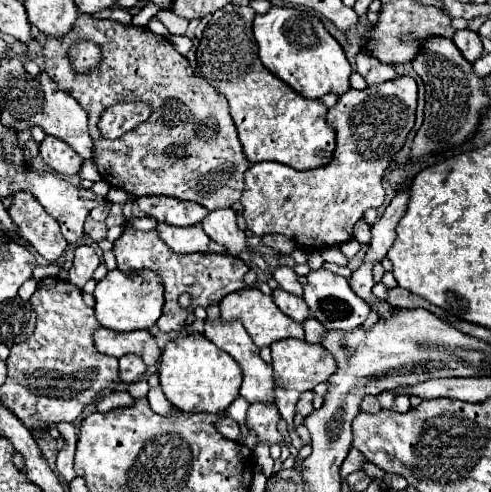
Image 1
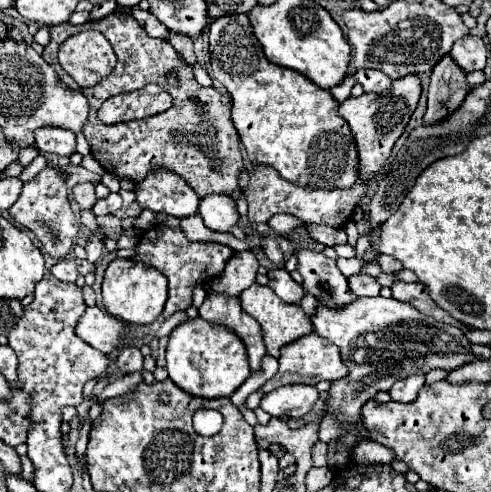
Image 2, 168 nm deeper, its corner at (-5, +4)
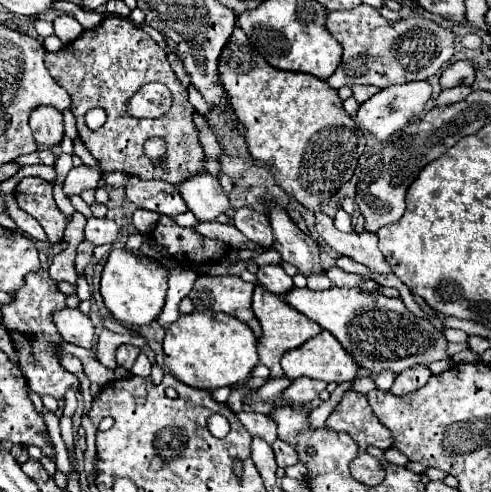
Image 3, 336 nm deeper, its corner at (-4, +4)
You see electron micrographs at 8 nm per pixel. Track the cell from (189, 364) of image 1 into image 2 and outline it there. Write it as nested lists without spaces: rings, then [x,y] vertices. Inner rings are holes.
[[[200,318],[182,322],[170,334],[170,342],[166,348],[166,362],[168,362],[166,370],[170,374],[170,380],[178,388],[206,400],[232,396],[250,376],[246,348],[240,342],[240,338],[234,332],[212,326]]]

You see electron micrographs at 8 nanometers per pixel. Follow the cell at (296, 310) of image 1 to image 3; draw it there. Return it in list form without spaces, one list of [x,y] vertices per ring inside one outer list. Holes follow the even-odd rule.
[[[267,264],[267,266],[259,266],[257,270],[257,282],[267,288],[269,292],[281,296],[285,292],[289,292],[293,288],[293,280],[291,276],[279,266],[279,264]]]

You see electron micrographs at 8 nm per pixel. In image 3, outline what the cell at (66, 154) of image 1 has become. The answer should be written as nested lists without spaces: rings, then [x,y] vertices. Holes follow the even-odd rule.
[[[37,106],[35,110],[31,110],[29,126],[41,148],[53,148],[55,144],[61,142],[65,134],[63,114],[53,106]]]

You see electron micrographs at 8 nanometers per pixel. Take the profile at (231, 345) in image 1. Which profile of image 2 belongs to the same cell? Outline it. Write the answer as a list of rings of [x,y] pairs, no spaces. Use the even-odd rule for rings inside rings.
[[[222,294],[206,296],[198,312],[200,312],[200,318],[204,318],[206,322],[232,330],[246,346],[252,372],[254,374],[260,372],[260,362],[266,356],[260,324],[252,316],[242,312],[238,298],[228,298]]]

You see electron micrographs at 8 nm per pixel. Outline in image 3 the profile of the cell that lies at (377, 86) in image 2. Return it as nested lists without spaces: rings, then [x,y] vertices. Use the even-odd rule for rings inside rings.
[[[359,86],[353,90],[353,98],[357,100],[357,104],[363,104],[367,102],[367,98],[371,98],[373,94],[377,94],[379,88],[371,88],[371,86]]]

